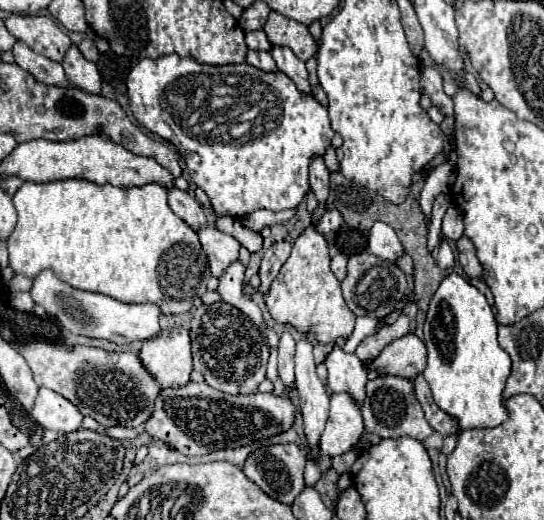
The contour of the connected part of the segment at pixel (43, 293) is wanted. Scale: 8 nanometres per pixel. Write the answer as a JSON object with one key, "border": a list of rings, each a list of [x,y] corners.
{"border":[[[51,269],[41,271],[33,279],[31,287],[31,297],[35,303],[45,307],[45,311],[53,317],[59,319],[59,323],[69,329],[75,335],[87,335],[87,337],[101,337],[109,339],[117,345],[129,345],[133,341],[143,341],[151,339],[159,333],[159,307],[157,305],[127,305],[117,299],[111,299],[101,293],[89,293],[75,289],[61,281]]]}

